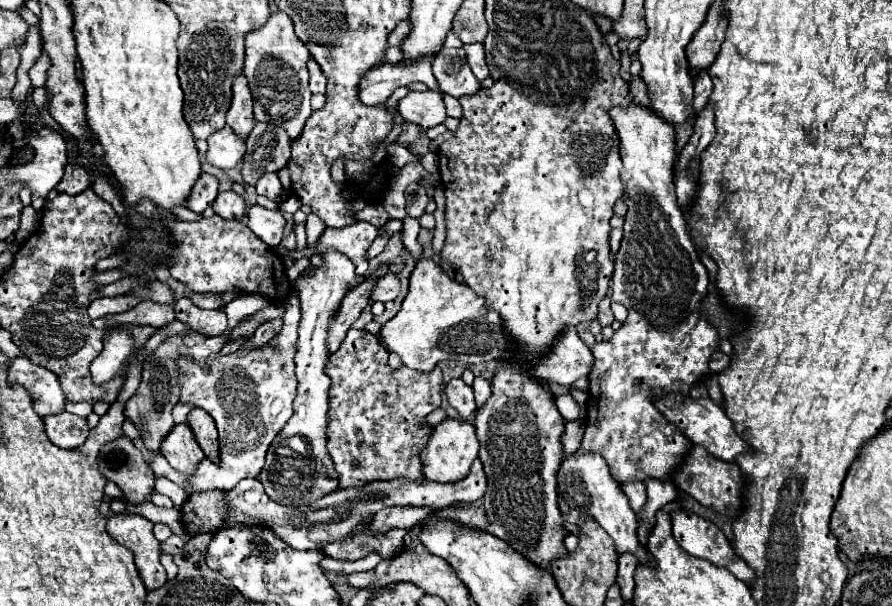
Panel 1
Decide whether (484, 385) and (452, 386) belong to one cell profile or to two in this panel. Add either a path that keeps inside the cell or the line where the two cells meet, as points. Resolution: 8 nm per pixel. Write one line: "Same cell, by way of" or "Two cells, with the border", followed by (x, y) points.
Two cells, with the border (471, 385), (474, 391), (477, 409)

